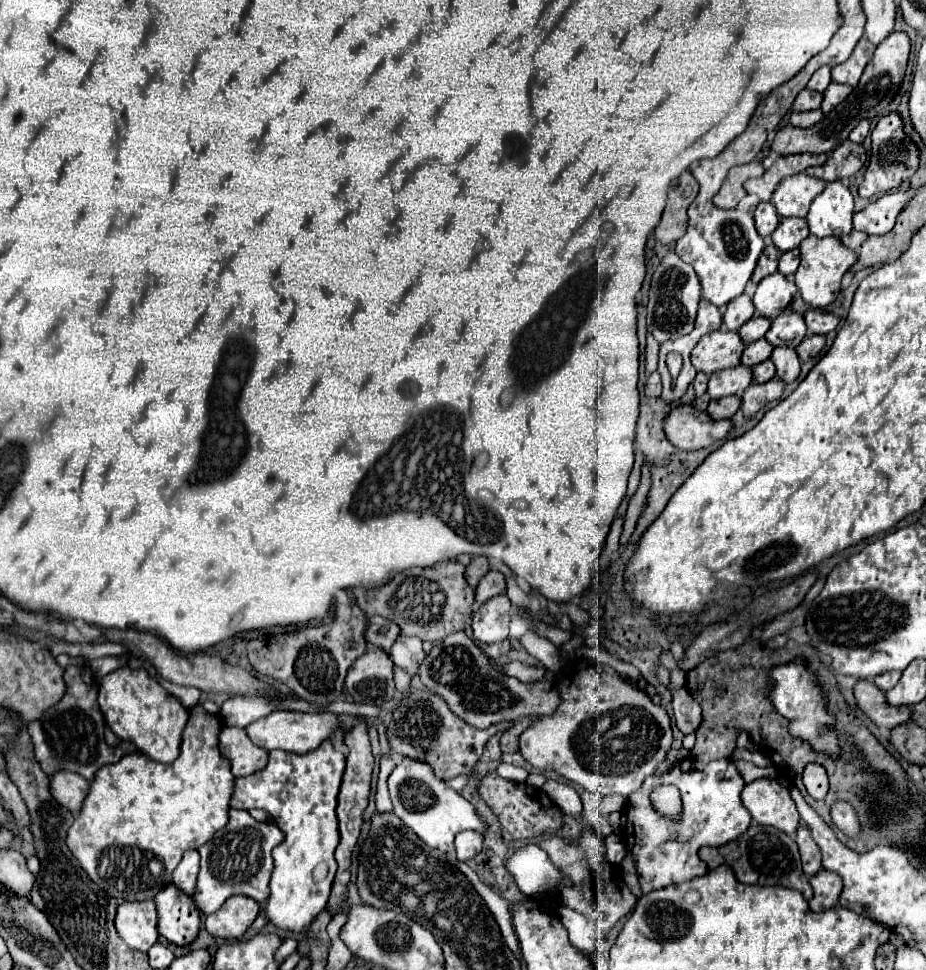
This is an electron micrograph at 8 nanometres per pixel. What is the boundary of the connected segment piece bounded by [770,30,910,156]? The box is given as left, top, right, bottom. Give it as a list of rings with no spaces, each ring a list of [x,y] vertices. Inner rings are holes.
[[[894,30],[892,34],[888,34],[888,38],[878,44],[874,58],[866,66],[858,86],[852,90],[848,100],[844,100],[842,104],[836,106],[836,110],[826,114],[820,124],[814,124],[810,128],[796,128],[796,126],[788,124],[788,126],[780,128],[774,136],[772,146],[770,146],[772,152],[776,152],[778,156],[788,156],[788,154],[802,154],[802,152],[812,152],[812,154],[826,152],[826,154],[830,154],[832,150],[836,150],[836,146],[848,138],[848,134],[856,128],[856,124],[860,120],[874,118],[876,114],[884,112],[884,108],[892,102],[892,98],[896,96],[900,82],[904,78],[908,54],[910,54],[908,34],[902,32],[902,30]]]

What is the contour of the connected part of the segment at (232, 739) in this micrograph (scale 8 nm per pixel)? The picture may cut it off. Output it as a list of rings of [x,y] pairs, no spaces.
[[[226,726],[220,732],[220,752],[232,762],[234,776],[248,776],[260,772],[268,764],[268,752],[248,740],[244,728]]]

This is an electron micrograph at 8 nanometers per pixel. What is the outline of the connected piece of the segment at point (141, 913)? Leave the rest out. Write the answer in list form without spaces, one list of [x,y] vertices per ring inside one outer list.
[[[124,902],[118,906],[116,930],[118,936],[134,950],[148,952],[158,940],[154,902]]]

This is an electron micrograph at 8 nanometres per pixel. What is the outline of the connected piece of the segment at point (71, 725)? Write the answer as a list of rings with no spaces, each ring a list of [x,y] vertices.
[[[66,654],[56,656],[56,662],[64,668],[64,680],[66,680],[66,694],[44,716],[32,724],[28,724],[28,732],[34,742],[36,760],[40,762],[46,776],[54,776],[58,770],[70,770],[78,772],[84,778],[94,776],[102,766],[118,762],[124,752],[116,752],[116,748],[110,748],[104,738],[104,716],[100,712],[100,706],[96,702],[98,696],[98,682],[90,670],[90,662],[86,658],[72,658]]]

